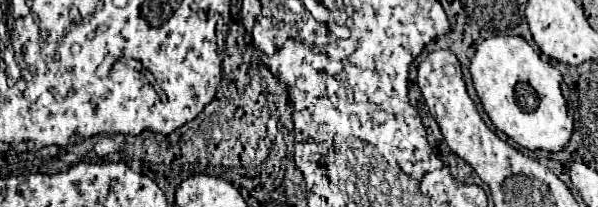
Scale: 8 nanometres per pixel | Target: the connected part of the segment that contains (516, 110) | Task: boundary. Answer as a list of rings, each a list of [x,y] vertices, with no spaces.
[[[489,37],[481,45],[477,45],[475,57],[471,59],[471,77],[475,91],[483,103],[485,113],[489,115],[495,129],[503,131],[509,139],[519,143],[525,149],[543,149],[543,151],[563,151],[569,145],[569,139],[573,135],[573,115],[569,115],[567,109],[567,97],[569,89],[559,73],[559,69],[553,69],[551,63],[543,61],[539,53],[521,37]]]

